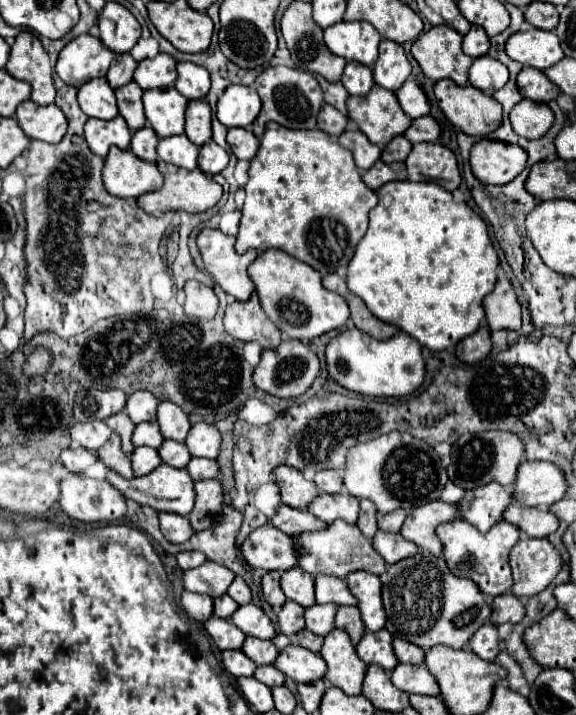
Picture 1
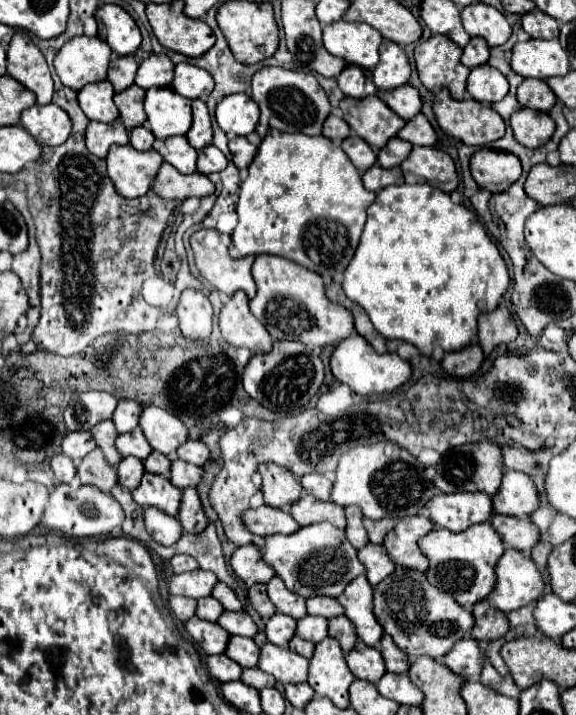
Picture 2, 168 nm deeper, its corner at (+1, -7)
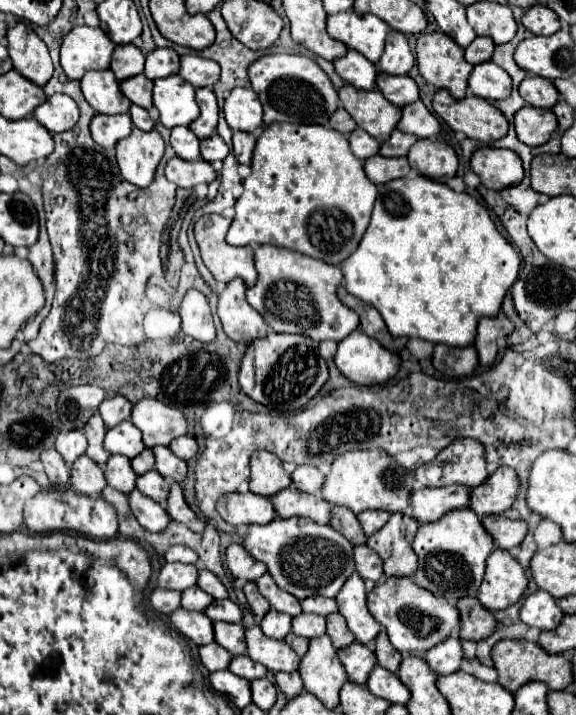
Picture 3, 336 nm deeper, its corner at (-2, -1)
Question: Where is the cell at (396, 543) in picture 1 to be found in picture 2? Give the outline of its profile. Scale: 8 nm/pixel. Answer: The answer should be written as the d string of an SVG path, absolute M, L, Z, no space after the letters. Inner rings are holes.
M367 544L357 552L357 556L361 564L365 564L365 576L371 586L377 586L385 576L395 570L395 564L391 562L381 544Z

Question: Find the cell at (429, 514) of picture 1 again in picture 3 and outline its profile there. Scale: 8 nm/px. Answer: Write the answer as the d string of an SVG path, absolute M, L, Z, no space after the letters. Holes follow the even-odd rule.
M392 514L388 524L368 538L368 546L384 560L386 576L412 576L418 566L412 540L418 532L418 522L410 514Z

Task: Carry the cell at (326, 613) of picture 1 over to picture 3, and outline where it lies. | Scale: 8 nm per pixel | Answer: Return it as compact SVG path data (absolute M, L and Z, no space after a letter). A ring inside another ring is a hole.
M300 614L292 620L292 632L304 638L316 638L326 634L326 618L320 614Z

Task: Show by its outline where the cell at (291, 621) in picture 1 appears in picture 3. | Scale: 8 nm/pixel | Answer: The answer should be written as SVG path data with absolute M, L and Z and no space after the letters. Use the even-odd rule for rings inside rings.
M270 610L264 616L264 620L260 622L260 628L266 636L276 638L276 640L284 640L284 636L290 632L290 622L292 622L290 614L280 614L276 610Z

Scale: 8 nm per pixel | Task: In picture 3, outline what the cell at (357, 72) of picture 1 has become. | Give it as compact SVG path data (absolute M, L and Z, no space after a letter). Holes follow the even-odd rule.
M348 50L348 54L344 58L336 58L334 62L338 76L352 86L358 86L362 90L374 90L376 88L376 66L372 62L368 62L368 58L364 58L362 54Z

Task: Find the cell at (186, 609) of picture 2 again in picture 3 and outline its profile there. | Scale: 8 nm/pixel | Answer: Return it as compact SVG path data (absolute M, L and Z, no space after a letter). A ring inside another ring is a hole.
M156 588L150 596L152 608L156 608L158 612L164 612L164 614L172 614L174 610L178 610L180 600L182 600L182 592L166 590L166 588Z

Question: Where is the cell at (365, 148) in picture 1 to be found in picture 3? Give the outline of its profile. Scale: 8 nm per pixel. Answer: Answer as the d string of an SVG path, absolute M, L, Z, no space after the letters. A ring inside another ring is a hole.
M360 128L352 130L352 134L348 136L348 142L350 142L350 148L352 148L354 156L360 158L360 160L366 160L366 158L370 158L370 156L376 156L378 150L380 150L380 142L378 142L376 138L368 136L368 134L366 134L364 130L360 130Z

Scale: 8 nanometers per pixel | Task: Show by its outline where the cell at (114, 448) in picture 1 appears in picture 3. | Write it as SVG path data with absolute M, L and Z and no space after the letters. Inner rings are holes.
M82 454L74 466L72 466L72 478L70 484L76 488L80 494L100 494L106 488L106 478L104 470L86 454Z

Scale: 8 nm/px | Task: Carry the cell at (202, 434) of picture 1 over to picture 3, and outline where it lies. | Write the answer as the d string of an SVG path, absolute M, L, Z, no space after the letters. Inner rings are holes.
M180 436L176 438L172 444L170 444L170 450L180 456L180 458L186 458L186 460L192 460L198 456L200 448L198 448L198 442L194 440L194 436Z

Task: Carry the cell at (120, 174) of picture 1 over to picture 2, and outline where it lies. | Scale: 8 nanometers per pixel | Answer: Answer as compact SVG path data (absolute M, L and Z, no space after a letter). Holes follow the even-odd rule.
M131 144L113 146L107 156L107 172L117 192L125 198L139 198L151 188L151 182L163 164L157 150L137 152Z

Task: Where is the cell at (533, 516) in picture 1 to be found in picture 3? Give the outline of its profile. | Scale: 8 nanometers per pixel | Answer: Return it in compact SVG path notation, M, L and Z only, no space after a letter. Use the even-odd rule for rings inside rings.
M504 514L486 516L486 518L482 520L482 524L484 524L484 528L492 534L492 538L496 540L496 544L498 544L500 548L506 548L506 550L520 546L520 542L524 540L524 536L526 536L526 532L528 532L528 524L526 524L524 520L520 520L520 518L510 520L510 518L504 516Z

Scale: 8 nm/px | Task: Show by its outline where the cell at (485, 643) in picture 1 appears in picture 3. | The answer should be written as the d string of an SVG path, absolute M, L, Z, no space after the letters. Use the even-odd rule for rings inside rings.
M446 638L440 646L434 646L424 654L424 660L436 674L452 674L458 672L464 662L464 648L460 638Z

